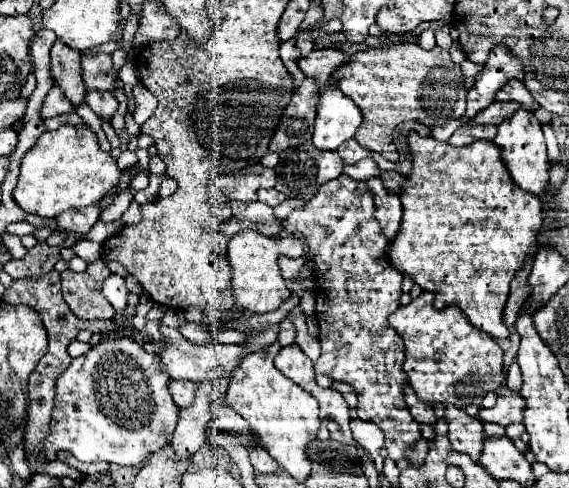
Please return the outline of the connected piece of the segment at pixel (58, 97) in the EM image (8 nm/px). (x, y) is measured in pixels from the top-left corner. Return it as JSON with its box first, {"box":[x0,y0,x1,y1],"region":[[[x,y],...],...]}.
{"box":[41,86,73,118],"region":[[[53,86],[49,94],[45,96],[43,108],[41,108],[41,118],[53,118],[59,114],[73,112],[73,104],[67,100],[67,96],[61,92],[59,86]]]}

